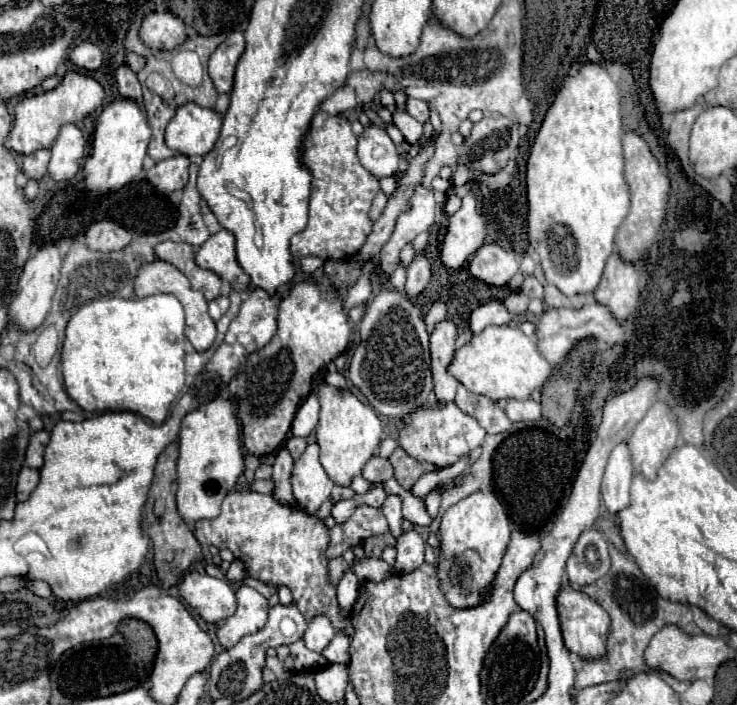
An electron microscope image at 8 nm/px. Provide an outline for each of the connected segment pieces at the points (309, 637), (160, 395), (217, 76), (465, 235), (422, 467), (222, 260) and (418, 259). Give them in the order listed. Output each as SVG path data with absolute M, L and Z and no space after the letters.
M315 616L309 624L307 624L307 632L303 636L305 644L309 650L313 652L323 652L323 648L333 640L335 636L335 628L331 626L327 616Z
M171 294L149 298L101 298L77 310L69 324L61 352L63 384L71 400L87 412L129 410L153 422L167 418L171 402L185 384L185 316L181 302Z
M233 32L211 54L209 74L211 74L211 80L217 88L217 92L231 92L235 66L237 66L237 60L241 58L243 50L245 50L243 32Z
M469 192L463 198L463 206L459 208L459 212L449 218L447 236L441 250L441 260L447 268L461 268L467 258L475 254L475 250L479 250L485 240L483 226L485 224L477 212L475 196L473 192Z
M397 448L393 454L391 454L391 464L395 468L395 480L403 486L403 488L411 488L413 482L429 472L429 470L435 470L433 464L429 462L417 462L415 458L411 458L403 448Z
M227 230L213 234L195 254L195 260L201 268L215 272L221 280L229 282L233 290L245 292L251 288L249 276L237 262L235 256L235 236Z
M415 256L411 266L407 268L407 282L405 282L405 296L409 300L417 298L421 290L427 286L431 278L431 264L425 256Z

